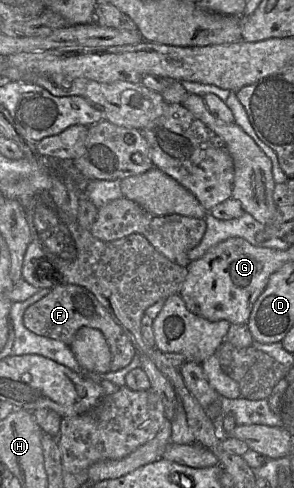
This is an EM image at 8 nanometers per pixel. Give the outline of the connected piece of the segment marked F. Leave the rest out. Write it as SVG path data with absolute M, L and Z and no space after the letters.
M59 283L48 295L26 309L23 316L23 323L31 332L62 341L68 346L72 344L76 333L82 327L91 327L100 330L111 352L110 372L117 371L129 365L137 353L124 328L98 301L92 292L79 285Z

